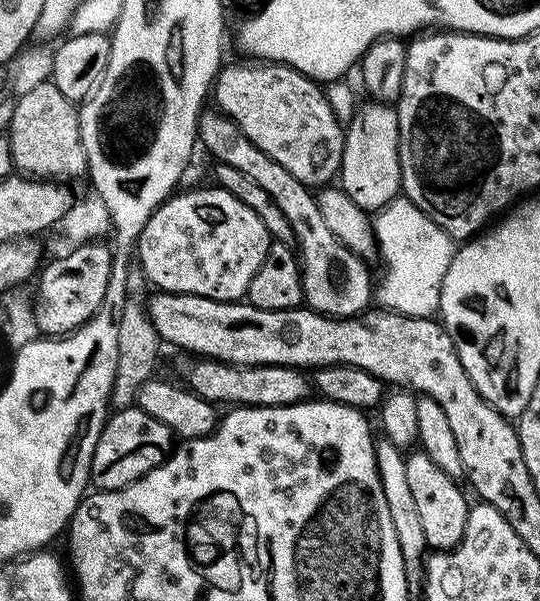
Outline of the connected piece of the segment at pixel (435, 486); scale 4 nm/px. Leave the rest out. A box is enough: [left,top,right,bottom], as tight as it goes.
[405,451,469,552]

